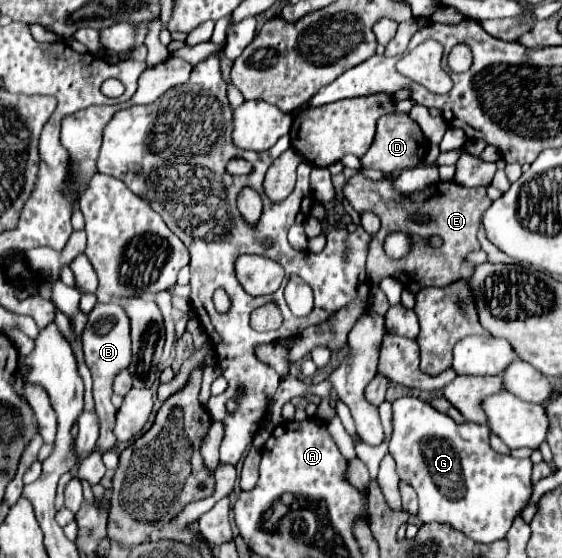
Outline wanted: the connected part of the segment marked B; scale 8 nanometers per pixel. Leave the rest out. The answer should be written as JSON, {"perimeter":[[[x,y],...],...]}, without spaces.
{"perimeter":[[[112,301],[112,303],[98,303],[92,313],[88,315],[88,325],[82,333],[82,343],[84,343],[84,357],[86,357],[86,365],[92,373],[94,379],[94,403],[100,415],[100,439],[98,439],[98,447],[100,449],[110,449],[116,443],[114,437],[114,423],[116,423],[116,409],[110,401],[112,397],[112,383],[116,379],[116,375],[122,369],[128,369],[130,361],[132,361],[132,349],[130,349],[130,319],[126,317],[126,311],[122,309],[120,303]]]}

